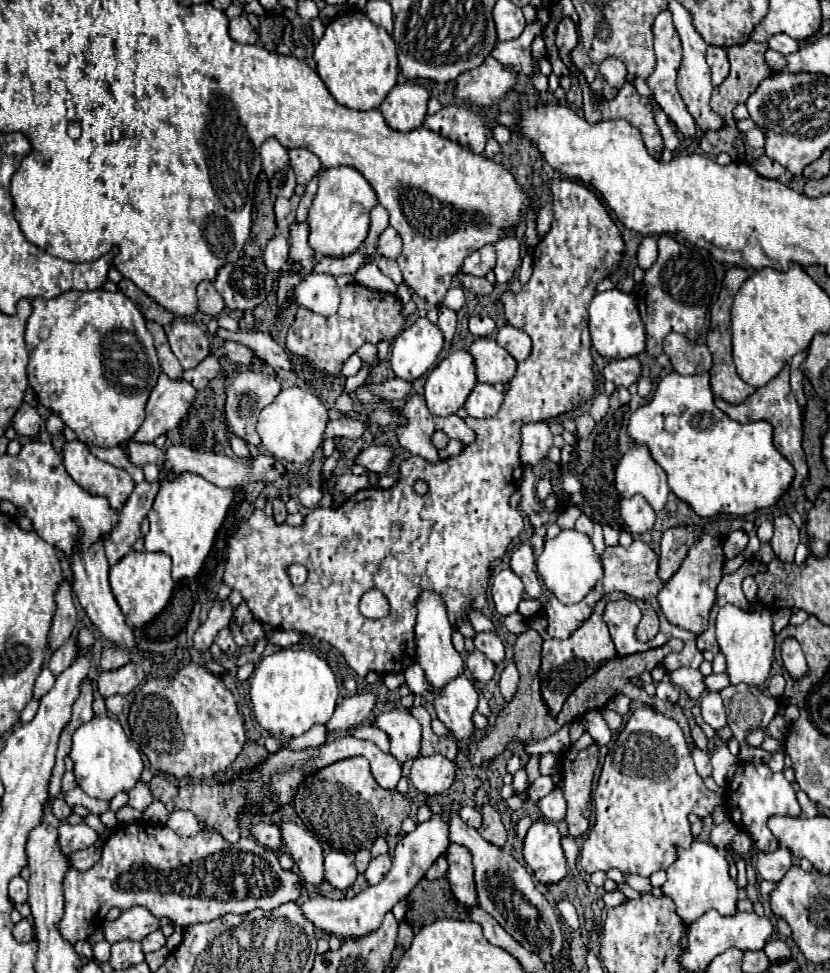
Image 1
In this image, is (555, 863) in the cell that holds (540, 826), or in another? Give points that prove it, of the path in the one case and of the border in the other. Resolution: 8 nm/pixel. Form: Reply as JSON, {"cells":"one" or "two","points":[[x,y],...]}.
{"cells":"one","points":[[547,859]]}

